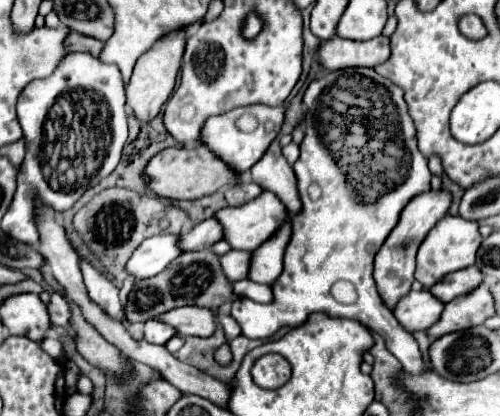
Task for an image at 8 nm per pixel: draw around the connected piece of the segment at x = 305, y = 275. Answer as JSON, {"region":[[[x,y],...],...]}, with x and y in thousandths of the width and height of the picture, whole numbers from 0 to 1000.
{"region":[[[694,163],[626,192],[610,216],[606,245],[614,255],[610,351],[602,346],[602,375],[586,399],[594,452],[606,476],[606,505],[582,524],[582,572],[566,615],[566,654],[542,688],[550,716],[542,731],[474,716],[462,736],[462,760],[482,784],[486,808],[502,817],[534,817],[566,784],[602,784],[630,750],[658,755],[662,764],[714,769],[762,803],[774,822],[774,841],[806,875],[806,885],[834,899],[850,889],[834,817],[794,774],[786,750],[766,736],[746,678],[746,615],[790,548],[802,505],[822,476],[862,457],[862,413],[834,356],[830,303],[822,298],[826,288],[814,269],[806,216],[758,183],[746,163]]]}

